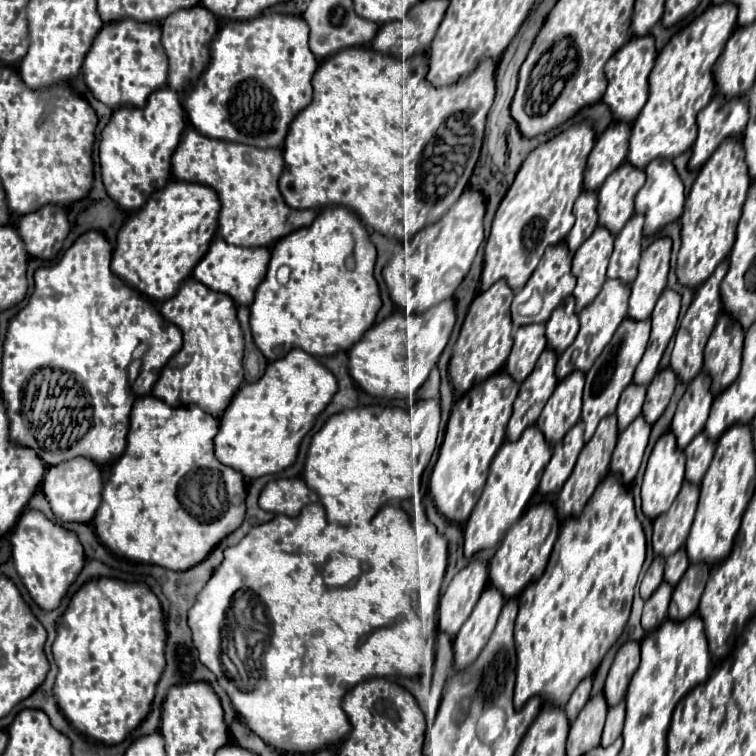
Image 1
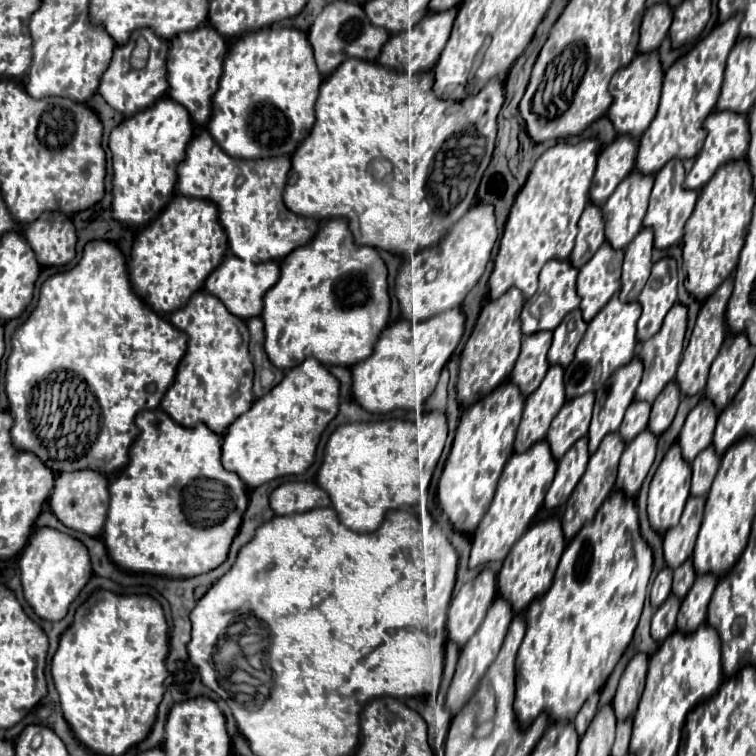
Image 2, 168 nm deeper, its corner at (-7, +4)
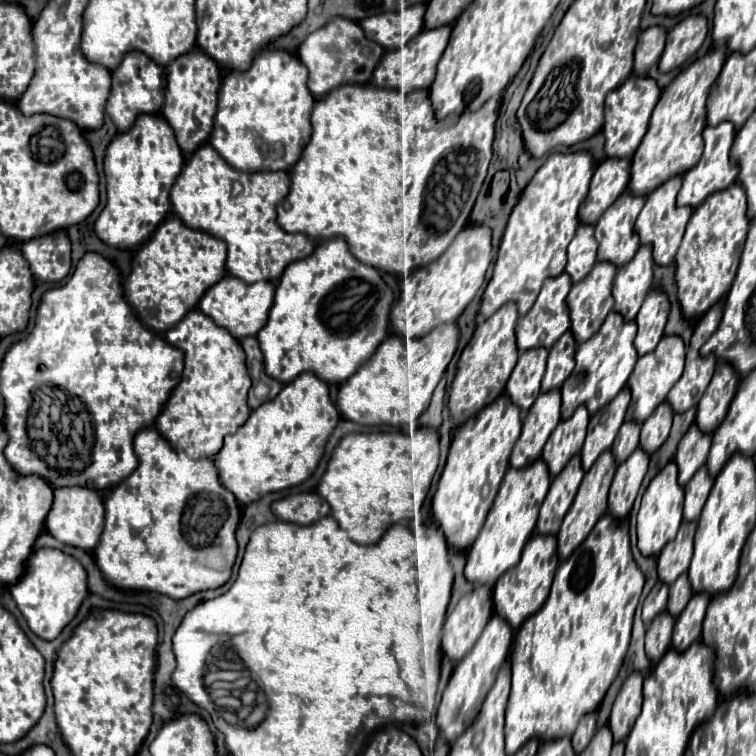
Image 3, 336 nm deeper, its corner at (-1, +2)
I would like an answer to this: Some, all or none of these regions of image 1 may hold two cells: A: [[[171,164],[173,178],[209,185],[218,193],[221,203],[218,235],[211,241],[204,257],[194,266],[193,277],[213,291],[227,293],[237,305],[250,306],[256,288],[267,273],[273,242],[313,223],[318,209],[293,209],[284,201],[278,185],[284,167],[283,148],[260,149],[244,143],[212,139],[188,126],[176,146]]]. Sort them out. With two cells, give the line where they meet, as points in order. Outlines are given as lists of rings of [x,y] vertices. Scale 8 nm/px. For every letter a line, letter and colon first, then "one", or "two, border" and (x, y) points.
A: two, border (218, 235), (228, 243), (236, 245), (267, 245), (269, 247)

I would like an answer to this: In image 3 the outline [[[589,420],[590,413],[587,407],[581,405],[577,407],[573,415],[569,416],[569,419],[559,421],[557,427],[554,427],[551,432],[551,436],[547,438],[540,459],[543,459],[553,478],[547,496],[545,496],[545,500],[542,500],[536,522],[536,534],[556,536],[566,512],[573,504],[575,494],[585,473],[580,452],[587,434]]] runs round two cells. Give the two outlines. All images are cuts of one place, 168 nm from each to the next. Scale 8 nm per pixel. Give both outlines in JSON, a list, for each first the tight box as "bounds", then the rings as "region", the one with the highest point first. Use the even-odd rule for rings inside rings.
[{"bounds":[541,405,590,477],"region":[[[585,405],[577,407],[569,419],[559,421],[547,438],[541,458],[552,477],[557,476],[575,454],[580,454],[584,444],[590,413]]]},{"bounds":[536,454,584,535],"region":[[[575,454],[566,463],[565,468],[552,478],[547,496],[542,500],[536,522],[536,534],[557,535],[566,512],[573,504],[584,473],[581,455]]]}]

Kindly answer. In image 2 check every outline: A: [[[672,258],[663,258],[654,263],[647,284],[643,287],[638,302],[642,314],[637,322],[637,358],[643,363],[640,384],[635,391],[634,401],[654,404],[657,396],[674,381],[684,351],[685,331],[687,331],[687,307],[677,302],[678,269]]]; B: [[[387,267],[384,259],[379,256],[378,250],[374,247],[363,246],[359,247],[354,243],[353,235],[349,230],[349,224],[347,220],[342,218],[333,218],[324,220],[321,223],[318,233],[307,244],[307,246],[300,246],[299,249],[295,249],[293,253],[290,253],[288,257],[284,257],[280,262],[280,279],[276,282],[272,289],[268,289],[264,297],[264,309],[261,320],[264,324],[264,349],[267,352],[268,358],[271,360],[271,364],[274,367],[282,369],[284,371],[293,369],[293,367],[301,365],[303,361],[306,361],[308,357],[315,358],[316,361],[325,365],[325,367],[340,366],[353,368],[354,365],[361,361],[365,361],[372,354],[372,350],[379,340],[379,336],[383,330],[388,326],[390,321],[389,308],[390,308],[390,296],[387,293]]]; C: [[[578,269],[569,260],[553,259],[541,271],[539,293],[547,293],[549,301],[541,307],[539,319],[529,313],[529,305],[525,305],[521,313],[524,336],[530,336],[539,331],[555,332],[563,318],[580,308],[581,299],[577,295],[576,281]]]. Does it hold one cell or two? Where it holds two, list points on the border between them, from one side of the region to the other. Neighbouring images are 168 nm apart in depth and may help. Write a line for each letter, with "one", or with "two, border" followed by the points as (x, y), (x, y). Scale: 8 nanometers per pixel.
A: two, border (676, 301), (666, 313), (660, 329), (639, 344)
B: one
C: one

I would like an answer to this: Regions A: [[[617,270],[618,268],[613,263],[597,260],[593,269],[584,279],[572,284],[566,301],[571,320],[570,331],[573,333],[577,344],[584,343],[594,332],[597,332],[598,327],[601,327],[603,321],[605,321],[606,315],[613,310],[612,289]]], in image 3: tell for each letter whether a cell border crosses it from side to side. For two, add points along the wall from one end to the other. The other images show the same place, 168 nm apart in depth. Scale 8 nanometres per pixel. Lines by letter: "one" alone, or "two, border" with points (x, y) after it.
A: one

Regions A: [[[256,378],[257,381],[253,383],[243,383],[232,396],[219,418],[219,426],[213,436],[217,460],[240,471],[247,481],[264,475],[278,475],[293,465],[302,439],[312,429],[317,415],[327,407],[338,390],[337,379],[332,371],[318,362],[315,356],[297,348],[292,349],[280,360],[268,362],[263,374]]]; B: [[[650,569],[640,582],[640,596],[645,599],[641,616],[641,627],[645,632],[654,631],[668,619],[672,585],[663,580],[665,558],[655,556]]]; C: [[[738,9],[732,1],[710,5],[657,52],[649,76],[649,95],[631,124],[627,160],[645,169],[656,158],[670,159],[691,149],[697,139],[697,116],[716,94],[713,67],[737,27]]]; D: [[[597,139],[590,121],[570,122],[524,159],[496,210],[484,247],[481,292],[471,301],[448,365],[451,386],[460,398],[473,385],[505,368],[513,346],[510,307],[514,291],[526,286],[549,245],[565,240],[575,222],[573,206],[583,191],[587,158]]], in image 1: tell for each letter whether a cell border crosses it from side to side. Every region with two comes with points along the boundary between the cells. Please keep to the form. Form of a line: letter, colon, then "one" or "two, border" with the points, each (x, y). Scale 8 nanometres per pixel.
A: one
B: two, border (662, 579), (651, 595), (645, 600)
C: one
D: two, border (481, 290), (487, 288), (498, 279), (503, 279), (513, 291)

